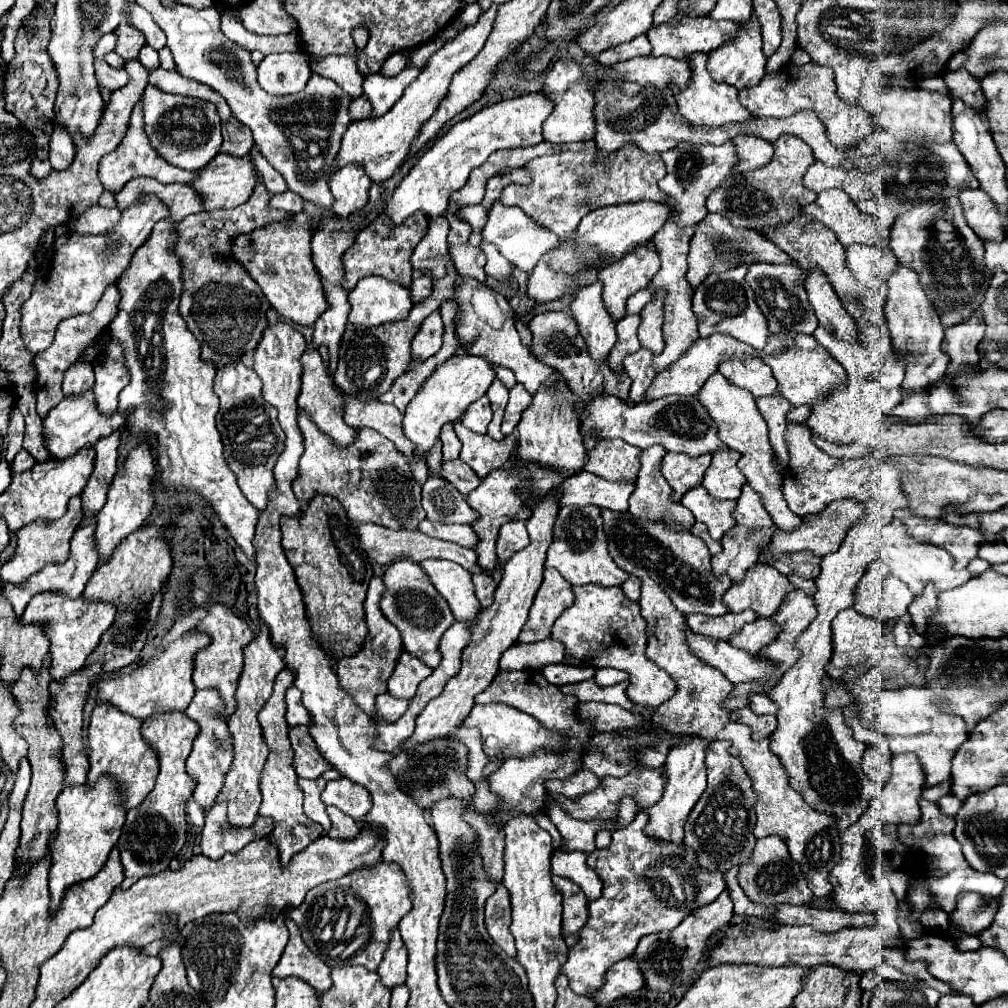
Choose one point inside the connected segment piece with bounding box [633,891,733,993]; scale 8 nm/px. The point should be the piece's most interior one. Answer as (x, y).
(667, 959)

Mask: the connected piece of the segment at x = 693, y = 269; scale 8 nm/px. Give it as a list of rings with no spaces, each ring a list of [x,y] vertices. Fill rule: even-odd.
[[[709,213],[705,221],[697,225],[697,231],[691,241],[689,251],[689,271],[687,281],[691,289],[695,289],[709,273],[719,273],[725,269],[741,267],[741,265],[753,265],[753,263],[789,263],[791,257],[781,251],[773,241],[765,239],[761,233],[753,229],[737,229],[725,221],[719,213]]]

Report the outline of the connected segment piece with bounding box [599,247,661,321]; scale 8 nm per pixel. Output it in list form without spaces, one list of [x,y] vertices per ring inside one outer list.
[[[639,247],[635,249],[635,253],[625,255],[615,265],[601,269],[599,279],[603,281],[603,301],[615,321],[625,317],[627,297],[647,287],[659,267],[659,255],[649,251],[647,247]]]

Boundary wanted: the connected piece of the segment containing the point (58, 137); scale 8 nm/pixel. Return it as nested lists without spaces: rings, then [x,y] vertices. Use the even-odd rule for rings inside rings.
[[[55,125],[53,135],[51,135],[51,153],[49,153],[53,169],[57,169],[57,171],[67,169],[71,165],[73,157],[75,157],[75,147],[72,139],[63,127]]]

